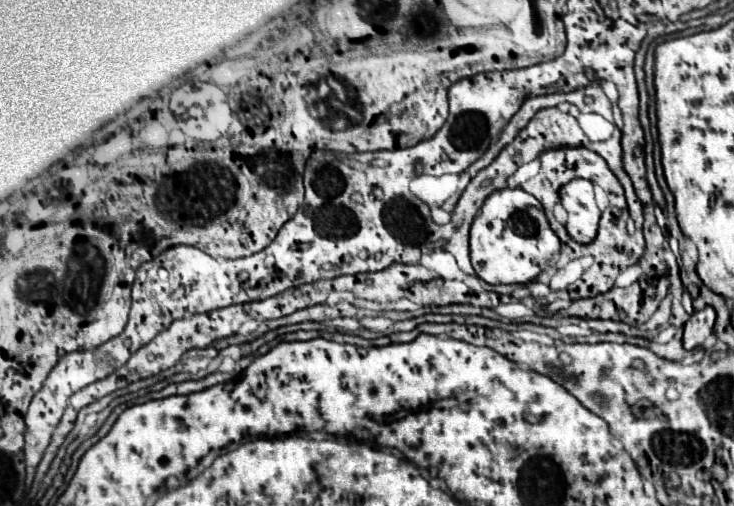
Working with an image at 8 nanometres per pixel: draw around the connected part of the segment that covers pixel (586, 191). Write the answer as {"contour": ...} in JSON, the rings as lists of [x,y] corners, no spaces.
{"contour":[[[577,178],[561,188],[561,204],[567,210],[567,232],[579,244],[589,244],[597,236],[601,210],[595,202],[593,184]]]}

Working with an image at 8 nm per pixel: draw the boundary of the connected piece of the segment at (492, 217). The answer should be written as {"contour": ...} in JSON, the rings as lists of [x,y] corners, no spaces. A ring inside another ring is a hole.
{"contour":[[[503,188],[503,190],[497,190],[493,196],[489,196],[471,226],[471,262],[477,276],[487,284],[527,284],[543,272],[545,264],[553,258],[553,254],[559,252],[559,248],[561,248],[559,238],[551,230],[541,202],[521,188]],[[509,210],[513,212],[513,220],[515,220],[513,222],[515,234],[521,234],[521,244],[529,244],[529,246],[505,246],[505,218],[511,218]]]}

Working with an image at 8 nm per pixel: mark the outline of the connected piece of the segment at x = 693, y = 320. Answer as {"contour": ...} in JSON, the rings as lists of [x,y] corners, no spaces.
{"contour":[[[711,306],[693,312],[693,316],[685,324],[685,334],[683,334],[685,350],[693,350],[709,342],[713,334],[713,324],[715,324],[715,310]]]}

